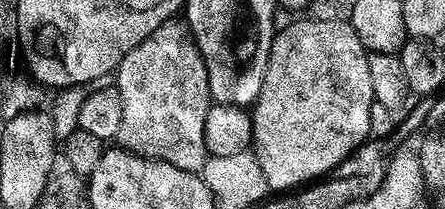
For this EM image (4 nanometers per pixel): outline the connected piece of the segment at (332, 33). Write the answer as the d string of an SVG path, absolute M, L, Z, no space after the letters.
M308 17L307 22L291 22L287 27L280 29L275 35L265 80L261 84L261 92L257 96L253 109L250 111L251 128L253 131L253 155L259 162L261 171L265 174L268 187L275 192L291 192L304 184L314 183L324 176L332 173L340 164L348 161L358 148L368 140L371 133L369 128L369 108L375 103L373 96L373 84L369 81L369 60L368 51L361 44L357 32L351 27L350 21L338 22L337 20L317 20Z

